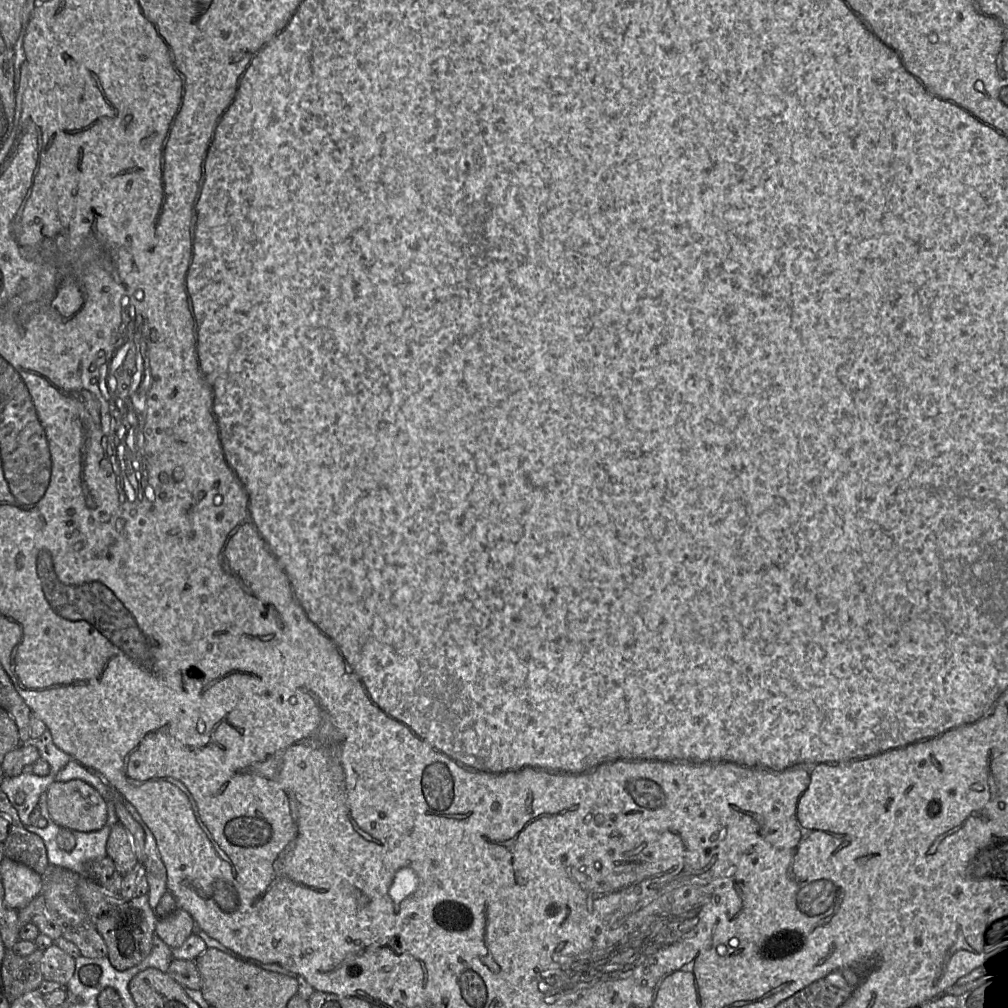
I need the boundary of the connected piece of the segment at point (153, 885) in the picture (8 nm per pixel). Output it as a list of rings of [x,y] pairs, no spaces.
[[[124,801],[124,803],[128,812],[142,826],[145,833],[145,856],[144,862],[140,867],[142,869],[142,876],[148,882],[147,895],[149,905],[155,910],[163,894],[168,891],[166,886],[166,868],[160,857],[153,833],[144,823],[138,811],[127,801]]]

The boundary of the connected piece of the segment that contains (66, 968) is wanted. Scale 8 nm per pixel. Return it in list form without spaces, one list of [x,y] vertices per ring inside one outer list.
[[[54,943],[43,951],[41,973],[46,981],[53,981],[65,987],[75,970],[75,958]]]

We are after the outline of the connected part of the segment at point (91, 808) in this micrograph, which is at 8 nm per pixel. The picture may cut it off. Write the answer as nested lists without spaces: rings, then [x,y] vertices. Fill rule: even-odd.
[[[83,780],[54,781],[46,794],[48,812],[59,827],[92,832],[102,829],[106,824],[106,800]]]

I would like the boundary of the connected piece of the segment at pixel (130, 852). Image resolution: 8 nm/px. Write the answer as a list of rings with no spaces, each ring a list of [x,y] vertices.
[[[119,822],[110,831],[106,842],[106,852],[107,856],[113,860],[116,870],[122,876],[139,867],[131,835]]]

